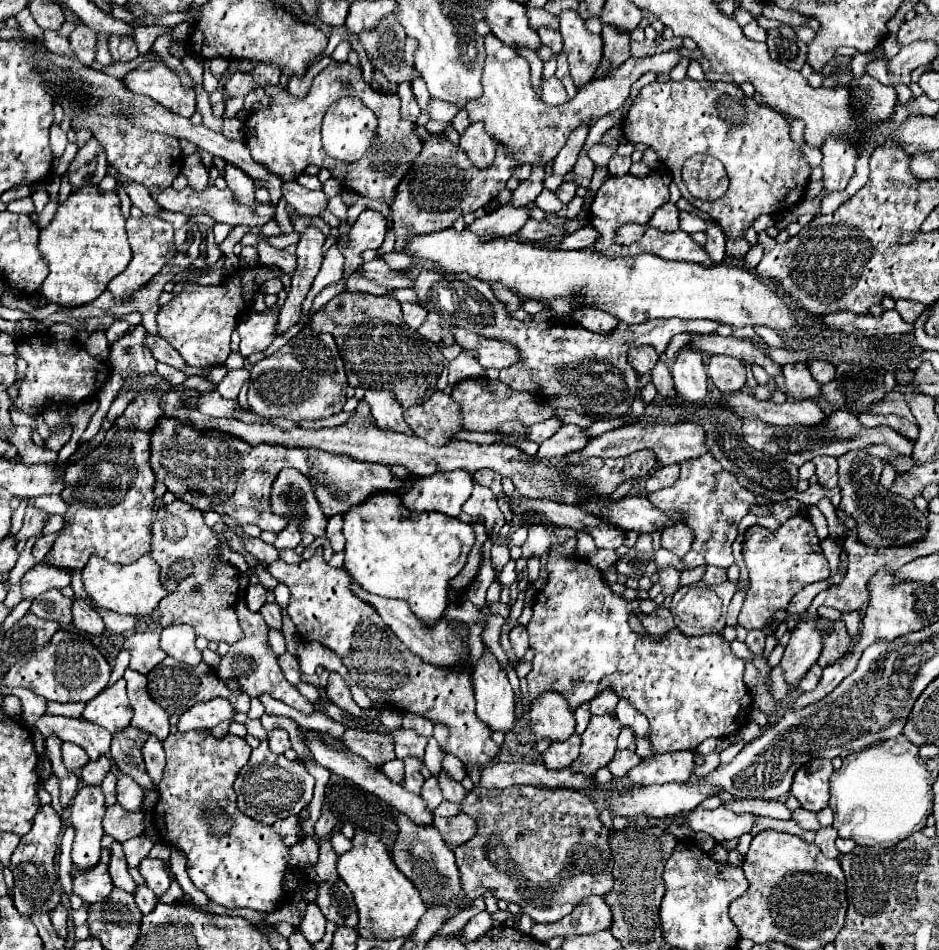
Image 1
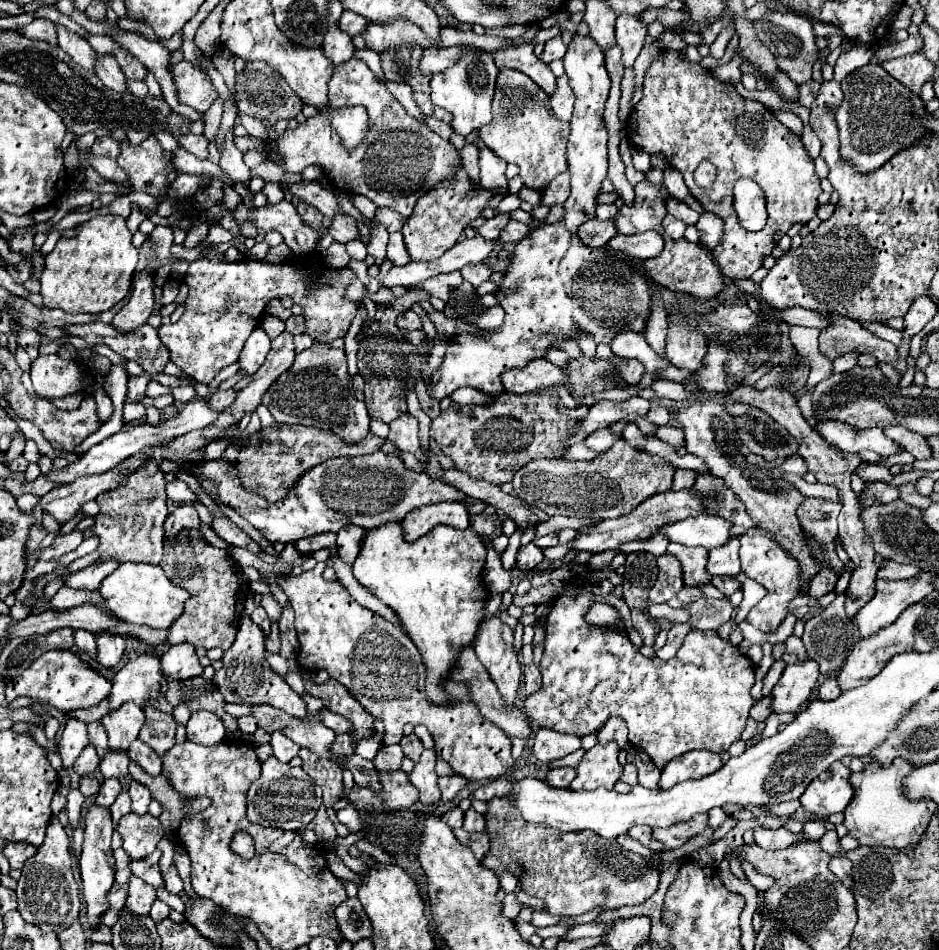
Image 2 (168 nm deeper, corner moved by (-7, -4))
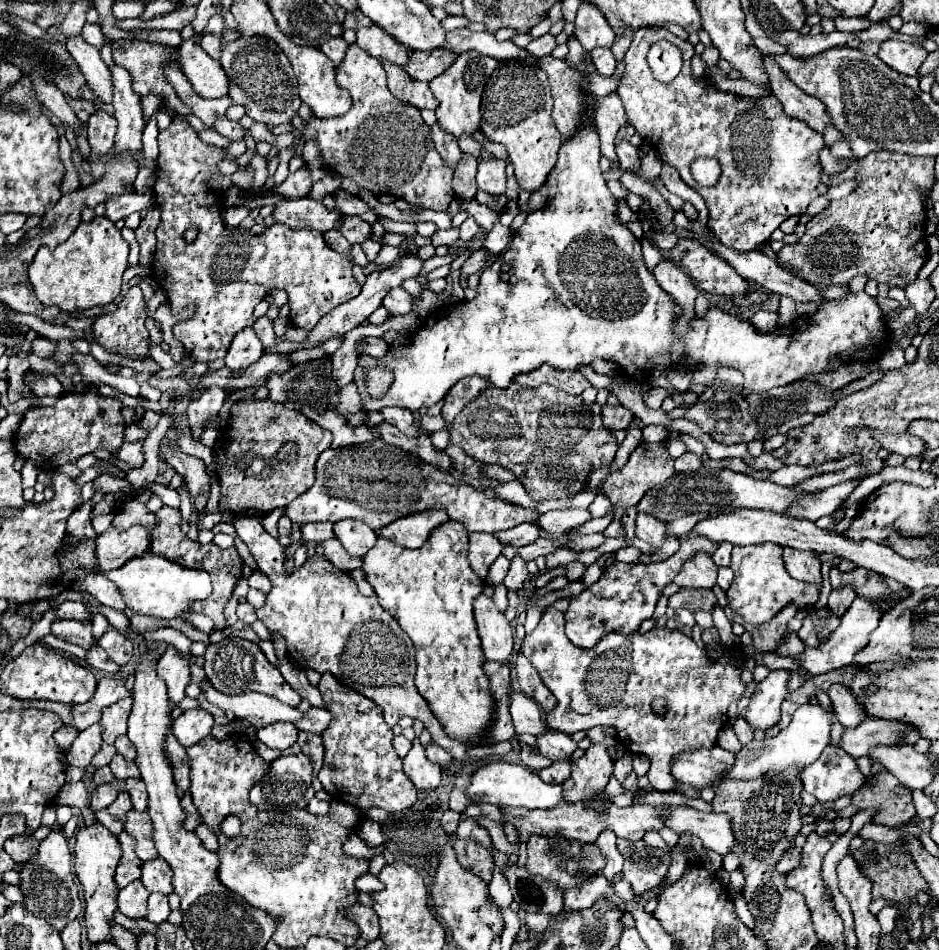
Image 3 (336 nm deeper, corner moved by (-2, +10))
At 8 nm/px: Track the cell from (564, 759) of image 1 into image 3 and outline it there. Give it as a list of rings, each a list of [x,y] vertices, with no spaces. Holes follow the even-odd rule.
[[[553,762],[551,766],[547,768],[541,768],[539,770],[539,776],[545,780],[545,782],[555,782],[555,784],[561,784],[569,778],[569,772],[571,772],[571,764],[569,762]]]

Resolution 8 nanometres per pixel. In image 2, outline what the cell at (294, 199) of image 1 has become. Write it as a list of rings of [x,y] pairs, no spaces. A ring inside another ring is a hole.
[[[340,214],[332,220],[332,226],[330,226],[330,234],[336,242],[340,244],[348,244],[350,240],[356,240],[360,234],[358,234],[358,226],[356,226],[356,220],[352,216],[346,216],[346,214]]]

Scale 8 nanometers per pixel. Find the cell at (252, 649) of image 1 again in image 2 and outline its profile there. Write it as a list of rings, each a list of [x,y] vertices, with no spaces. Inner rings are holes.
[[[242,618],[240,626],[238,626],[236,640],[230,646],[230,650],[224,652],[222,668],[214,674],[216,688],[220,690],[224,700],[228,704],[236,704],[236,702],[270,704],[274,708],[284,710],[286,714],[290,714],[294,718],[306,718],[306,704],[302,702],[302,698],[282,680],[282,676],[272,672],[272,668],[270,668],[270,664],[266,662],[264,656],[266,656],[266,650],[264,650],[262,630],[250,618]]]

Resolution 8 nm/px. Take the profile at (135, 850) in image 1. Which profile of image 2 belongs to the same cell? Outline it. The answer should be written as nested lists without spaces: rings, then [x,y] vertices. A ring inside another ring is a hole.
[[[154,850],[148,858],[132,862],[132,864],[130,864],[130,870],[132,870],[134,876],[142,878],[142,880],[148,882],[150,886],[154,886],[154,888],[164,888],[164,880],[162,880],[162,874],[160,874],[158,860],[160,860],[160,850]]]

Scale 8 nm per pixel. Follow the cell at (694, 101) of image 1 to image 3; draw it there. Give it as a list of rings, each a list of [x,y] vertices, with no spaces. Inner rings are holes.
[[[639,28],[635,32],[635,38],[631,42],[631,48],[625,54],[625,80],[617,88],[617,94],[623,100],[627,122],[635,128],[635,132],[653,144],[653,148],[659,152],[661,160],[675,166],[693,190],[697,190],[709,208],[709,228],[715,232],[719,242],[727,248],[739,250],[739,252],[751,252],[757,246],[765,244],[773,230],[781,226],[783,220],[789,216],[801,216],[805,214],[807,206],[819,196],[817,184],[819,184],[819,150],[825,146],[823,136],[815,130],[811,130],[801,120],[789,118],[783,112],[781,102],[775,96],[765,98],[745,98],[731,92],[721,92],[715,88],[715,84],[703,76],[695,78],[691,72],[691,56],[695,54],[693,46],[687,40],[681,40],[679,36],[671,34],[665,28]],[[661,38],[669,40],[683,52],[683,68],[671,84],[663,84],[655,80],[649,64],[647,64],[647,52],[651,44],[659,42]],[[697,158],[715,158],[721,164],[721,176],[715,186],[701,186],[693,174],[691,174],[691,162]]]

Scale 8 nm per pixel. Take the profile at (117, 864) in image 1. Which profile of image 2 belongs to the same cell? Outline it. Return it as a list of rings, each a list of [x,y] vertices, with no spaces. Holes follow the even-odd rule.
[[[132,876],[130,880],[130,896],[126,900],[126,910],[136,916],[146,916],[150,912],[152,902],[156,900],[156,890],[148,886],[144,880]]]

